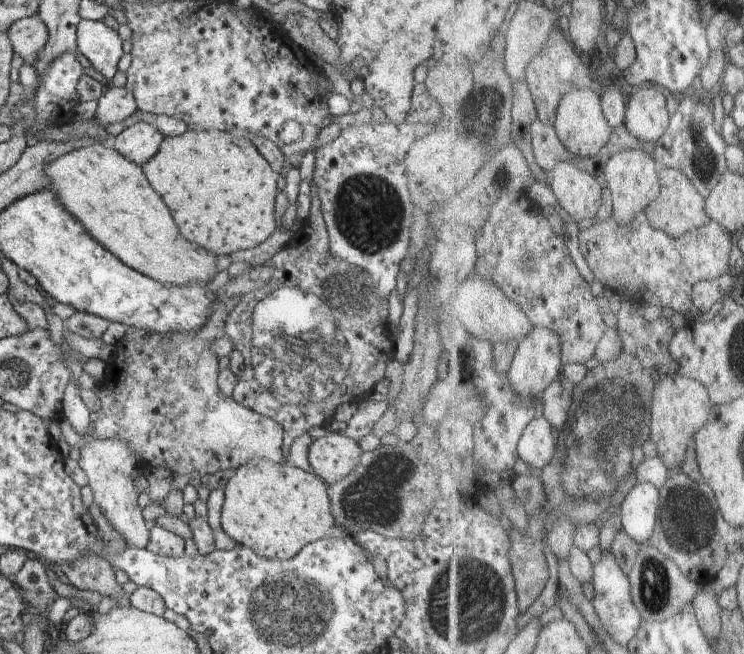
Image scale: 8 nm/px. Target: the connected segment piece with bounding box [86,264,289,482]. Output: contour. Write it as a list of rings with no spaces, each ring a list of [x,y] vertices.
[[[264,264],[256,266],[253,268],[253,271],[245,268],[243,273],[231,277],[230,282],[217,292],[218,298],[207,323],[204,323],[197,331],[159,333],[152,332],[152,330],[139,329],[138,327],[129,327],[126,330],[125,335],[118,341],[114,356],[110,358],[110,361],[107,363],[105,376],[102,379],[102,384],[100,384],[100,390],[98,392],[100,410],[91,413],[90,424],[86,434],[92,435],[94,439],[122,439],[131,446],[131,450],[136,451],[137,455],[142,458],[143,465],[141,466],[143,468],[154,468],[168,465],[178,472],[178,478],[180,478],[180,480],[186,480],[186,482],[205,480],[205,478],[210,474],[218,472],[219,470],[226,470],[234,467],[237,468],[254,458],[266,459],[276,463],[288,462],[289,457],[284,459],[285,457],[282,453],[282,426],[280,426],[274,418],[265,417],[260,413],[254,412],[252,409],[245,408],[240,403],[237,403],[233,397],[226,396],[222,393],[222,390],[218,387],[217,378],[218,373],[223,366],[220,366],[221,358],[218,358],[217,354],[213,351],[215,341],[220,337],[223,337],[225,334],[228,334],[227,326],[233,320],[233,315],[235,314],[235,310],[233,310],[227,315],[225,303],[228,299],[235,296],[244,298],[247,294],[252,294],[255,290],[265,286],[266,280],[263,273],[265,273],[266,270],[269,271],[270,268],[271,267],[269,266],[265,269]]]

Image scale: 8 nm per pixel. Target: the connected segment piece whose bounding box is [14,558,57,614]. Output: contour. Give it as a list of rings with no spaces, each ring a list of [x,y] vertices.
[[[26,559],[14,582],[22,591],[30,612],[43,613],[52,604],[56,591],[48,583],[49,572],[39,559]]]

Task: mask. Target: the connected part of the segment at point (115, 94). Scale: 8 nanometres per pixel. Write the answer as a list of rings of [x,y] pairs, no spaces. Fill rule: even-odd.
[[[111,87],[100,97],[95,116],[105,123],[122,122],[138,110],[134,95],[126,87]]]

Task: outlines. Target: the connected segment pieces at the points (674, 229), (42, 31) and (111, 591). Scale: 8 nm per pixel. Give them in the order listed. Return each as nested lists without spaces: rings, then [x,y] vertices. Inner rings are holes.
[[[662,168],[663,193],[657,202],[647,208],[650,222],[657,228],[669,232],[673,237],[684,236],[687,232],[706,226],[713,221],[707,211],[708,199],[700,192],[697,184],[682,170]]]
[[[38,15],[22,17],[8,28],[8,36],[15,52],[24,59],[24,64],[33,66],[39,50],[46,44],[49,30]]]
[[[82,552],[82,556],[60,565],[60,570],[65,572],[70,584],[81,590],[96,590],[102,597],[115,596],[118,605],[129,607],[129,595],[116,582],[112,564],[93,554]]]

